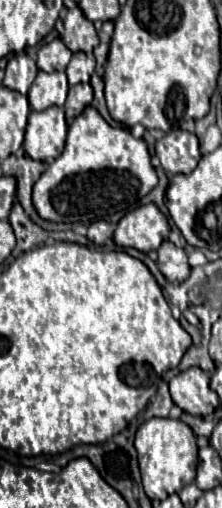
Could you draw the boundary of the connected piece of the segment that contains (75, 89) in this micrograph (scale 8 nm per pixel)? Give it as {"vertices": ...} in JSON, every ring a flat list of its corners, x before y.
{"vertices":[[90,84,70,86,68,98,66,98,66,104,64,104,66,122,70,124,90,102,92,102,92,86,90,86]]}

